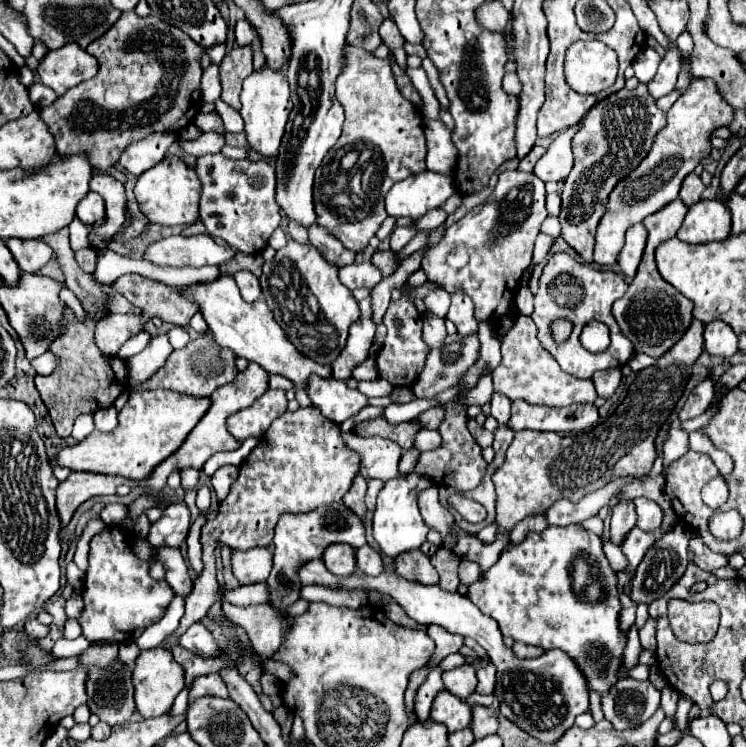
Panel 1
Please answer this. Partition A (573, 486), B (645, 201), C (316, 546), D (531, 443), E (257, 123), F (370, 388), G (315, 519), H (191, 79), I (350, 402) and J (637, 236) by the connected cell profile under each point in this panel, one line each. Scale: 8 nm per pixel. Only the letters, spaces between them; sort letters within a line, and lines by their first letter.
A D
B
C G
E
F
H
I
J

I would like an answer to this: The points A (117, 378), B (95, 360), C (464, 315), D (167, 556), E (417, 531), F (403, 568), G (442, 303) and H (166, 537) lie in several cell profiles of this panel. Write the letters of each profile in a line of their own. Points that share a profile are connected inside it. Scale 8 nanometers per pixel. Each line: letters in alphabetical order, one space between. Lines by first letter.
A B
C
D
E
F
G
H

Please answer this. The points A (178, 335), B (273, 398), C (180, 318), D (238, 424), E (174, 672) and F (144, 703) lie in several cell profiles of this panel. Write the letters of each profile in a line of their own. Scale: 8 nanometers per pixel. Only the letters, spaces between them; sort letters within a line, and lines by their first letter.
A
B D
C
E F

